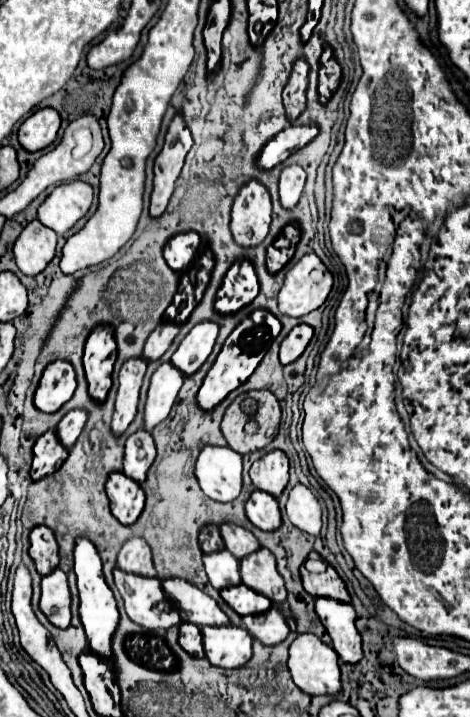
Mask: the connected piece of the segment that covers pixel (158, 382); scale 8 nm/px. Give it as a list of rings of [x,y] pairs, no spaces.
[[[163,362],[151,376],[149,396],[145,404],[145,430],[151,430],[165,420],[173,408],[179,388],[183,386],[185,374],[171,362]]]

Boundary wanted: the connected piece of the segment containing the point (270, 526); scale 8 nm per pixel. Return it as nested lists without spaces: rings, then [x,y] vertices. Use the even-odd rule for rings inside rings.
[[[253,490],[249,500],[245,502],[245,514],[261,530],[275,530],[277,526],[281,526],[277,498],[269,496],[267,492]]]

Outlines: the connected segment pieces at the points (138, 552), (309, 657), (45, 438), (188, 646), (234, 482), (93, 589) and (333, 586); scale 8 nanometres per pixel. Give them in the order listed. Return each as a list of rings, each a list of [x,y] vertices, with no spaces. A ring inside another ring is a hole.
[[[129,538],[119,554],[117,554],[117,566],[125,572],[131,574],[141,574],[141,576],[155,576],[153,560],[151,560],[151,548],[143,538]]]
[[[299,634],[291,642],[289,670],[293,682],[311,696],[337,694],[341,690],[337,652],[315,634]]]
[[[47,430],[33,448],[33,466],[31,466],[31,478],[39,480],[47,474],[53,474],[67,458],[67,448],[59,442],[55,430]]]
[[[181,622],[179,624],[179,644],[185,652],[189,652],[195,658],[205,658],[203,654],[203,640],[201,640],[201,632],[195,624],[189,622]]]
[[[203,446],[195,462],[195,476],[205,496],[231,502],[241,492],[241,454],[227,446]]]
[[[77,538],[75,540],[73,570],[77,574],[77,588],[79,588],[79,598],[81,598],[79,614],[81,614],[81,622],[85,626],[87,638],[89,638],[89,648],[97,656],[101,656],[109,664],[113,664],[113,660],[111,660],[111,638],[113,638],[113,634],[117,630],[117,624],[119,624],[119,612],[117,612],[117,604],[115,604],[115,598],[113,598],[113,592],[105,584],[105,578],[103,578],[103,572],[101,572],[99,552],[87,538]]]
[[[327,566],[325,574],[311,574],[305,568],[301,568],[301,578],[303,578],[303,588],[315,598],[331,596],[337,602],[351,602],[349,592],[333,566]]]

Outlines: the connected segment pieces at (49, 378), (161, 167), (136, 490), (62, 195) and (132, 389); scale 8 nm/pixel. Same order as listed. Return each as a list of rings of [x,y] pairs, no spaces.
[[[55,360],[43,372],[35,392],[35,406],[47,414],[57,412],[67,400],[71,400],[75,388],[77,380],[73,366],[67,360]]]
[[[177,112],[175,118],[171,120],[167,136],[165,136],[165,146],[155,160],[155,182],[153,182],[151,208],[149,208],[153,218],[157,218],[165,212],[169,198],[173,194],[175,180],[181,174],[185,156],[191,150],[191,146],[193,146],[191,132],[189,132],[181,112]]]
[[[111,472],[105,484],[111,512],[121,524],[133,524],[143,512],[145,492],[135,480],[129,480],[123,472]]]
[[[73,180],[57,186],[39,206],[37,220],[57,234],[65,234],[81,220],[93,202],[93,188],[87,182]]]
[[[143,356],[129,358],[121,370],[119,370],[119,392],[117,392],[117,402],[115,402],[115,414],[111,428],[119,436],[127,430],[127,426],[133,422],[137,414],[137,404],[139,404],[139,388],[141,380],[145,376],[149,360]]]

